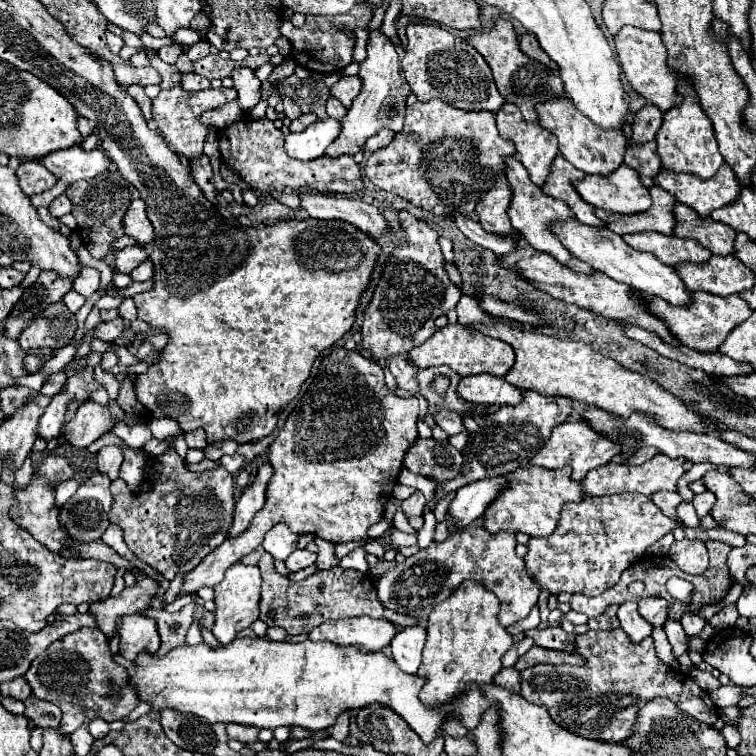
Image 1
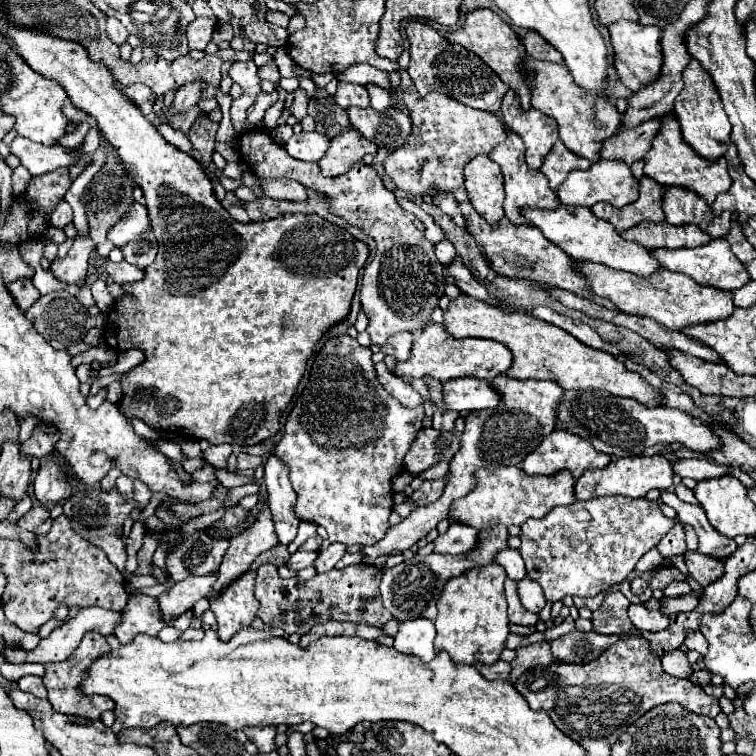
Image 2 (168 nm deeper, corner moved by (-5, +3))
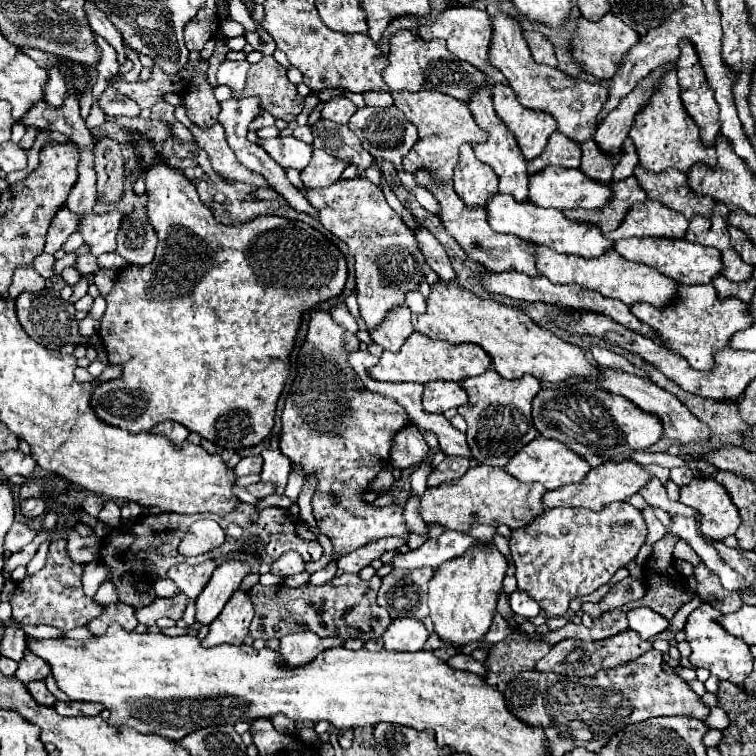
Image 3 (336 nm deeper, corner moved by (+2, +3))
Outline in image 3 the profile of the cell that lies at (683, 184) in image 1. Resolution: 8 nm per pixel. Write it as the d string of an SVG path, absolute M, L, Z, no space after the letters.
M669 72L661 80L649 106L645 106L635 116L635 122L629 130L629 138L633 140L633 144L637 148L641 168L645 168L649 172L663 172L667 168L677 168L687 174L695 164L705 164L711 170L715 170L715 166L717 166L715 148L705 148L701 144L701 140L697 136L697 126L693 124L693 120L689 120L689 114L685 112L685 108L681 104L675 72Z

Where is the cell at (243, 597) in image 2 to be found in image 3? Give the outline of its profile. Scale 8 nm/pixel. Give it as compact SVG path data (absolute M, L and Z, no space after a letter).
M237 590L225 604L223 612L209 624L209 632L201 640L201 644L205 648L219 644L241 644L249 634L249 624L253 620L253 614L255 610L249 592Z

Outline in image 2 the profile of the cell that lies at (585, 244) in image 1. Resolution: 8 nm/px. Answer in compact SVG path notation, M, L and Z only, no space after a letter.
M558 206L556 210L520 208L520 212L532 226L540 228L540 232L552 244L562 248L574 260L598 262L598 264L606 264L614 270L626 270L626 272L632 272L638 276L650 276L652 272L656 272L660 268L660 264L656 262L656 258L652 256L652 252L648 248L644 248L636 242L624 240L620 234L616 234L612 224L596 218L590 208L582 208L582 206Z

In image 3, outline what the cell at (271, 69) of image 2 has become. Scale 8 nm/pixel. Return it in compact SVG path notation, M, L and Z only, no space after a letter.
M263 56L261 62L251 64L247 74L247 88L241 96L233 94L233 98L259 96L261 106L281 120L295 120L303 110L303 96L297 94L295 84L287 80L287 69L273 56Z

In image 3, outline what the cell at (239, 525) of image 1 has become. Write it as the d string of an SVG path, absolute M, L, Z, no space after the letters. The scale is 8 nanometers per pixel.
M225 560L217 566L211 580L195 600L195 618L201 624L211 624L223 610L225 602L239 588L251 566L245 560Z

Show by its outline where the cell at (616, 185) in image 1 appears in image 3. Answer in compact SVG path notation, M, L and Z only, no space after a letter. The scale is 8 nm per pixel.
M549 166L537 172L537 176L529 178L529 200L541 208L603 208L613 200L613 190L609 184L601 184L589 176L585 176L581 170L569 170L569 168L557 168Z

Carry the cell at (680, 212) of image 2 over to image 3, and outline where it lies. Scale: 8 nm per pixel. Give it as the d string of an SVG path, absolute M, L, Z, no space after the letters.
M641 166L635 170L635 178L639 180L641 188L647 192L649 200L657 200L669 210L675 210L683 214L687 220L695 214L701 214L703 218L709 218L715 200L701 200L699 196L693 196L693 190L687 184L687 176L683 172L677 172L675 168L669 168L669 172L645 172Z

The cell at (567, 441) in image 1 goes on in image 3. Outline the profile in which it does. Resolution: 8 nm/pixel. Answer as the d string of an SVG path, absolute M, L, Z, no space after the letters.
M539 434L521 452L517 452L517 456L513 456L513 460L509 460L507 470L519 482L539 482L547 490L555 490L555 488L569 484L569 482L581 482L587 476L587 472L591 470L591 466L581 456L577 456L573 450L569 450L563 442L553 440L553 438L545 438Z

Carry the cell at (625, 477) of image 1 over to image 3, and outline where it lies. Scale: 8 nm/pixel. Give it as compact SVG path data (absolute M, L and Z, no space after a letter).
M607 460L595 468L589 470L589 474L579 484L565 484L557 490L551 490L545 494L545 508L555 506L573 506L573 508L589 508L589 510L601 510L609 502L625 502L629 496L639 492L649 480L653 478L651 472L647 472L641 464L635 460Z

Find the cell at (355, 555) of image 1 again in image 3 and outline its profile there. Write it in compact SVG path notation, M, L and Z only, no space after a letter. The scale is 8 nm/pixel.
M329 562L329 564L327 564L323 570L315 572L315 574L311 576L311 580L309 580L309 582L313 582L313 584L325 584L325 582L333 580L335 570L337 570L337 562Z

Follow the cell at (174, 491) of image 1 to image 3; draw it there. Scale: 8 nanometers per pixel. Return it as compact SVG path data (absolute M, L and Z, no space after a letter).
M205 560L195 566L181 562L181 564L175 564L173 568L169 568L167 578L171 578L179 586L179 590L187 592L187 596L191 600L195 600L201 594L201 590L205 588L205 584L209 582L209 576L215 572L215 568L217 568L215 560Z

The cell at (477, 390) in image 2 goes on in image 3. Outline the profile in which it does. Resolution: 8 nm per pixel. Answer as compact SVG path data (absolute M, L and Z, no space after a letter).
M429 382L425 384L423 392L423 404L427 412L443 414L449 408L459 408L469 404L469 394L465 388L461 388L457 382Z

